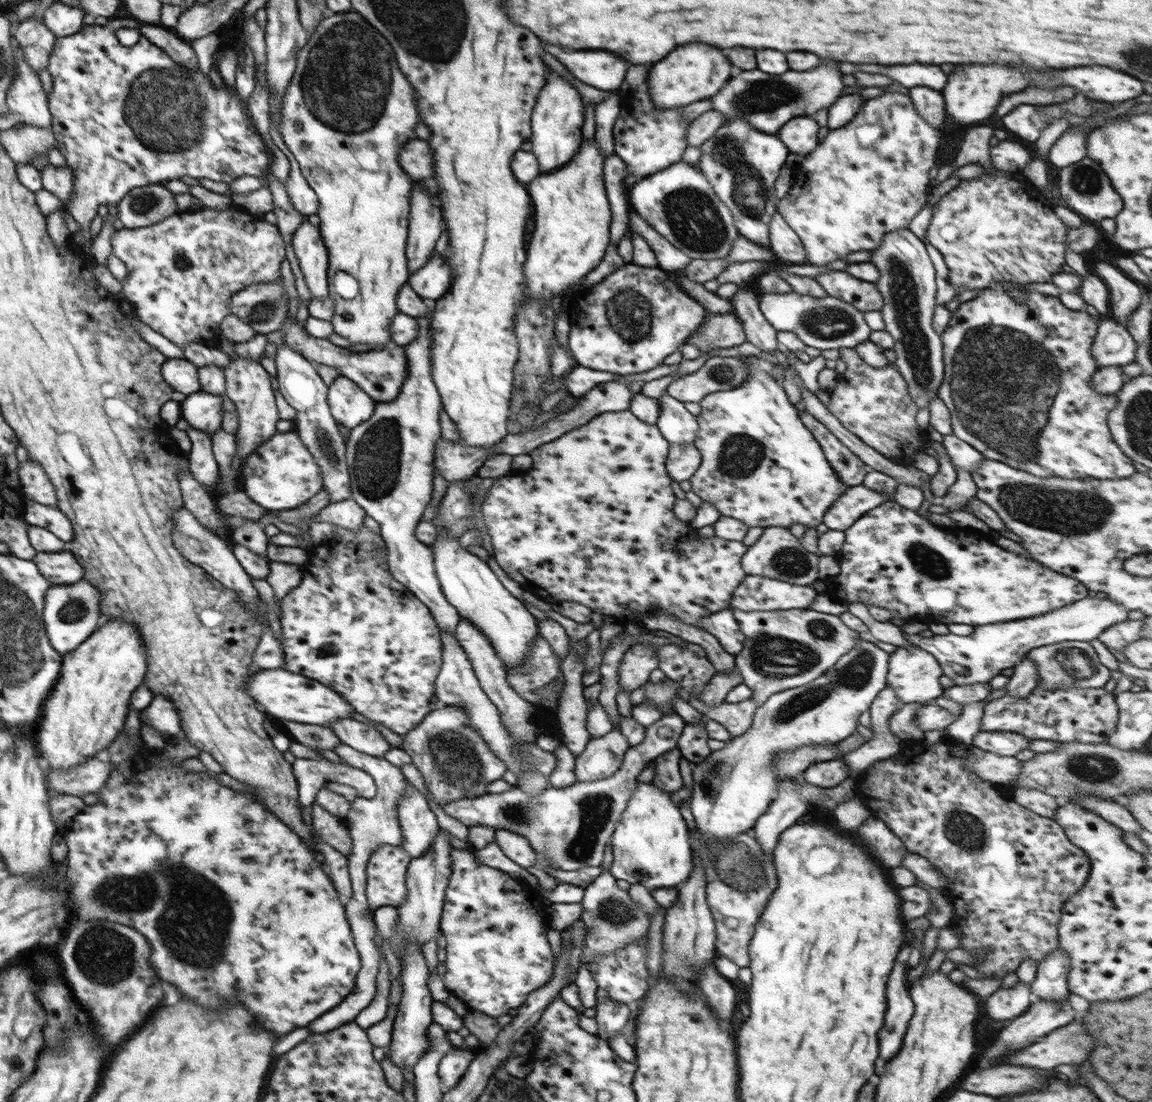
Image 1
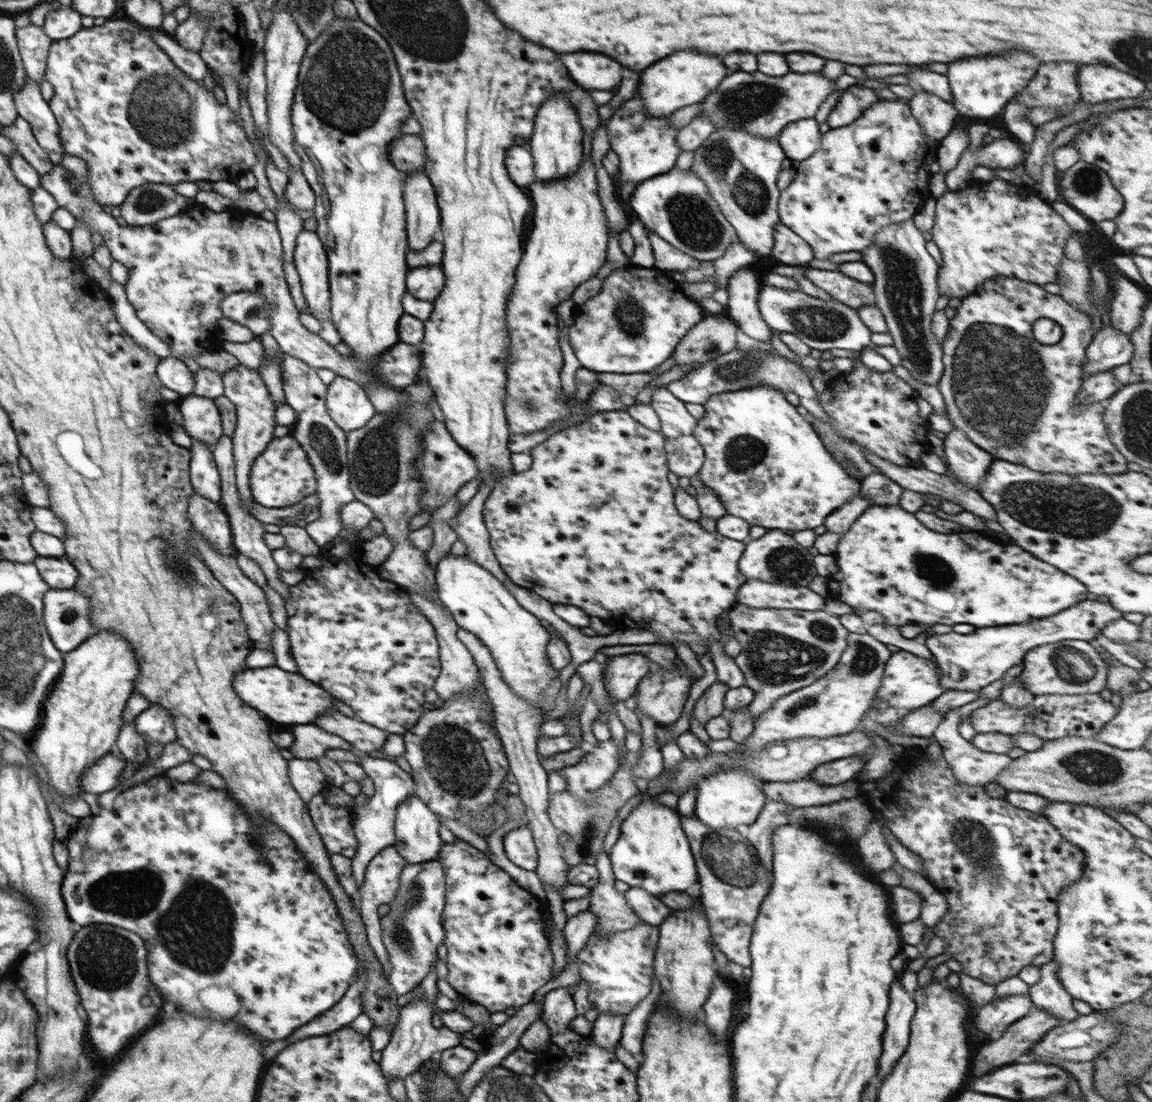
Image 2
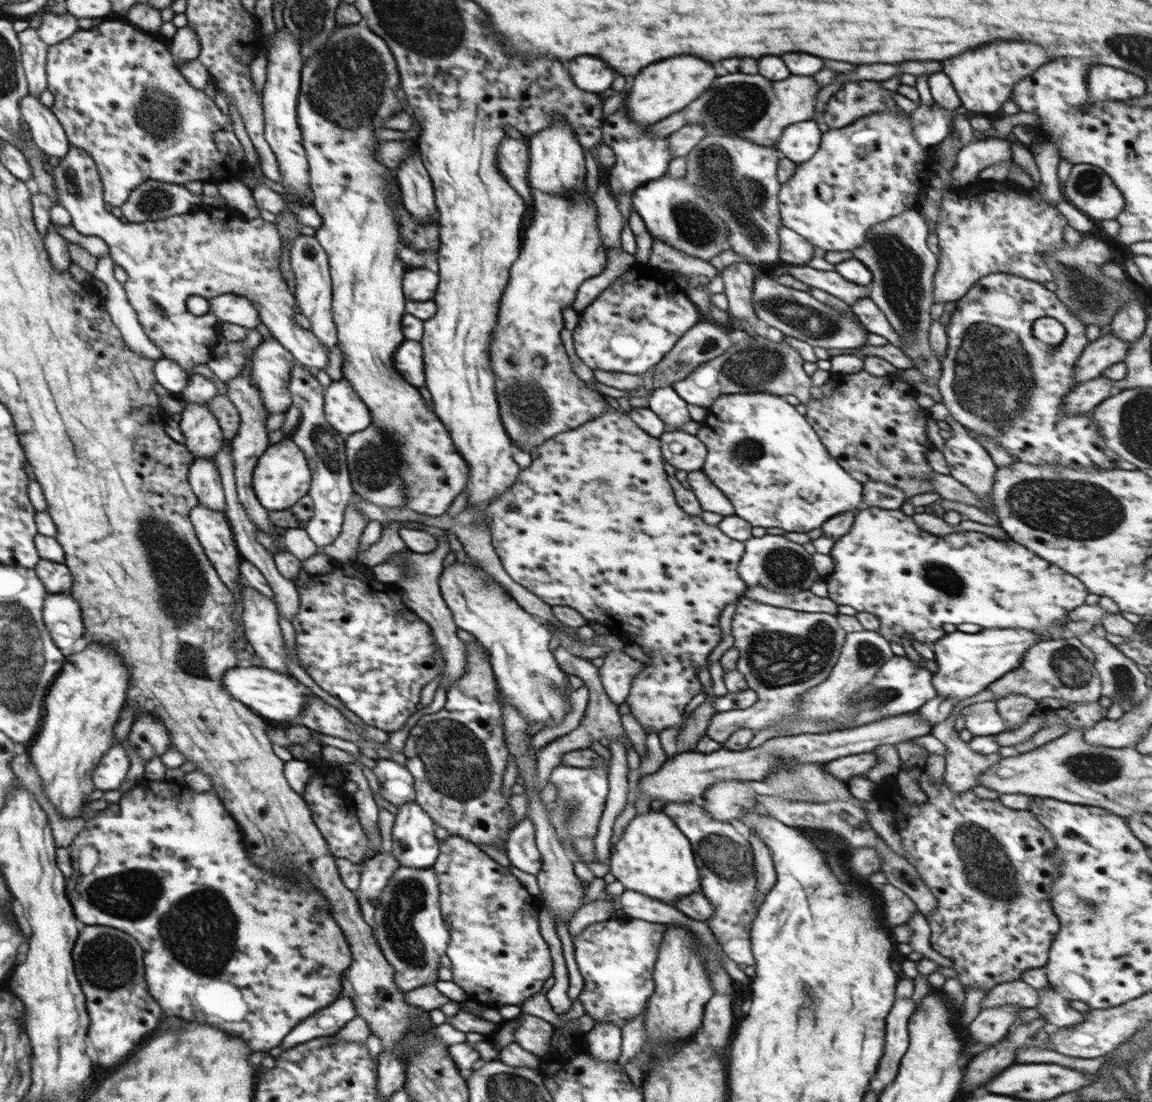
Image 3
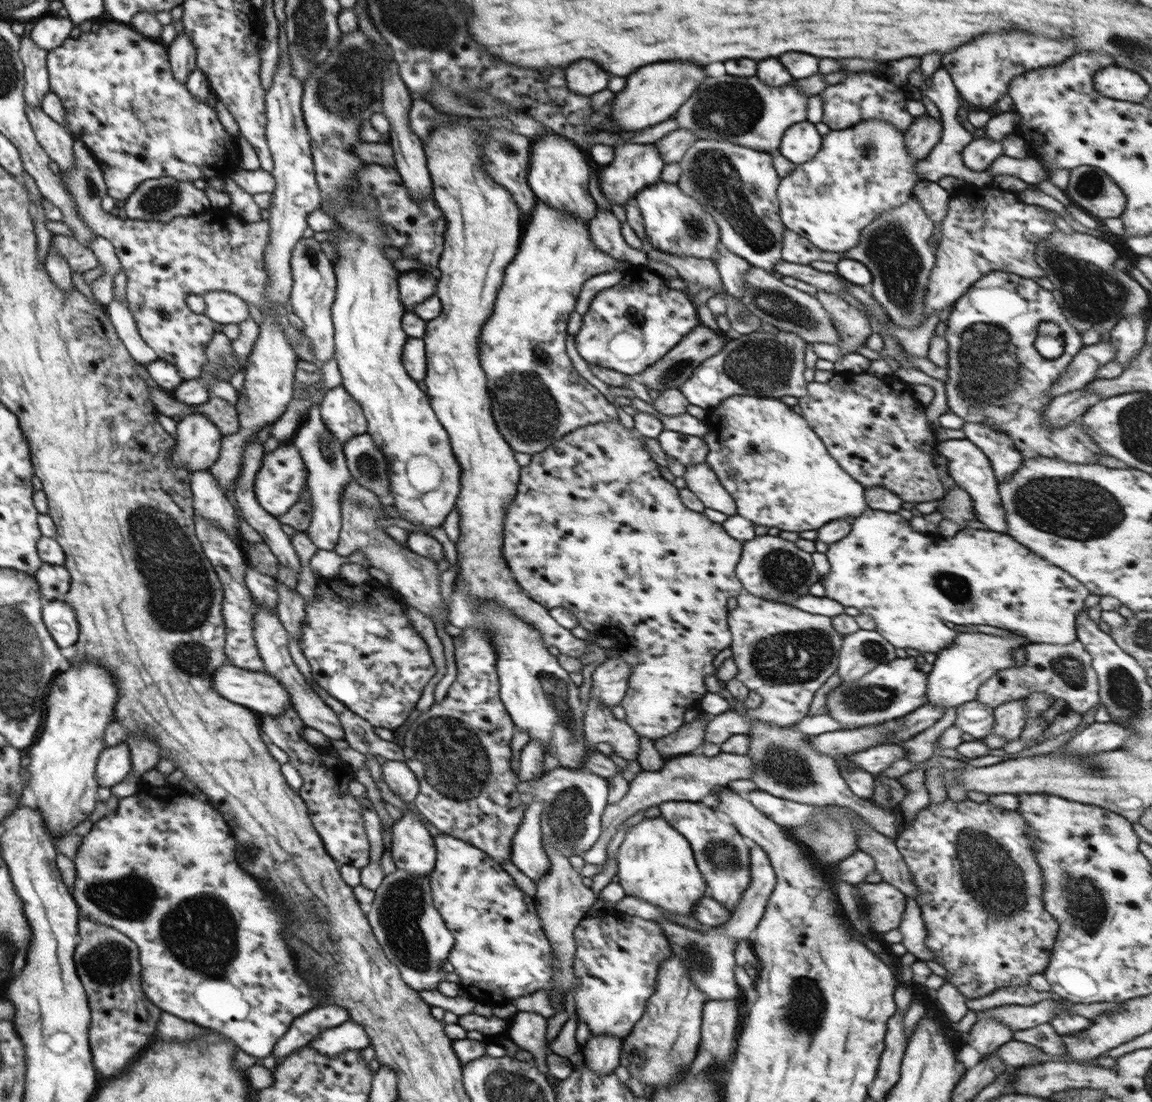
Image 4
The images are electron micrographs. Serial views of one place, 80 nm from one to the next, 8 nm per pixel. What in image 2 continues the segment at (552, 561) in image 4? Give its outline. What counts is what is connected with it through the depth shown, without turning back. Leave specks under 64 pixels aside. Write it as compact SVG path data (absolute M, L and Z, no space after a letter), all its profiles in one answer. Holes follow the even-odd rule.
M610 411L610 412L598 412L598 414L592 415L590 418L587 418L584 422L578 423L574 427L570 427L562 430L562 432L558 432L558 434L554 434L554 436L548 437L544 442L538 444L534 450L530 452L532 456L532 467L530 470L526 470L524 472L514 472L512 475L506 475L502 480L499 480L497 484L495 484L490 496L486 499L486 502L483 506L483 518L485 526L489 532L490 536L490 544L502 570L510 577L512 582L515 582L517 585L520 585L522 588L527 588L529 591L536 592L542 598L551 602L551 604L568 604L572 606L576 606L581 608L589 614L589 616L598 616L598 618L602 618L607 622L610 622L620 630L626 630L631 628L645 628L646 630L651 630L658 636L657 643L665 644L666 646L674 647L674 644L680 640L680 642L686 642L688 646L695 652L697 658L709 652L709 646L711 646L711 642L716 642L721 639L721 634L717 628L716 621L718 620L718 616L724 612L724 610L732 609L737 603L737 594L739 588L747 581L745 576L740 572L739 569L739 560L745 551L746 542L739 540L732 540L725 538L722 534L718 534L718 532L706 532L700 526L698 521L686 520L683 518L676 506L674 505L674 489L670 482L668 481L667 474L669 472L667 466L666 459L666 449L664 449L665 437L661 434L661 432L652 431L642 424L636 422L636 420L632 419L632 416L628 414L626 411ZM678 664L672 670L649 673L639 682L636 692L637 709L654 719L657 724L673 724L688 700L690 686L695 680L680 671Z

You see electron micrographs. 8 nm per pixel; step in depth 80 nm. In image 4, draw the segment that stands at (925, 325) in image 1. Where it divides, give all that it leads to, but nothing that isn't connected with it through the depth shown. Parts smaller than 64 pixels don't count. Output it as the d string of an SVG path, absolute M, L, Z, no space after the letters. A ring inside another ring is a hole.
M916 196L904 204L879 214L863 228L859 243L844 256L859 260L872 273L872 296L885 308L896 327L913 330L929 323L924 312L924 297L929 276L936 262L934 248L928 244L934 222Z

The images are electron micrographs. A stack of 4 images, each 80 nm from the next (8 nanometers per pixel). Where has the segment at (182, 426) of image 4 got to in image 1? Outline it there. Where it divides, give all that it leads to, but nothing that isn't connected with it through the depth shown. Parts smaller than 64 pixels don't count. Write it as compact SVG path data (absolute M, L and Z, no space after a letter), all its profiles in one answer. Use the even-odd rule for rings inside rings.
M199 391L180 401L182 419L188 421L190 427L208 435L221 429L224 412L224 397Z

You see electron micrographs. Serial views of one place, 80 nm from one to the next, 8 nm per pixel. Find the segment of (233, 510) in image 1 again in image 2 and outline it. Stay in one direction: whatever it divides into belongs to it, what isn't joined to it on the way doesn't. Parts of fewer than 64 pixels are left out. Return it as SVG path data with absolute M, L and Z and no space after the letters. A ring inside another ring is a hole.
M315 494L308 495L292 506L279 509L266 508L256 502L241 501L249 513L263 525L274 524L278 527L293 525L305 528L310 522L320 518L319 500Z

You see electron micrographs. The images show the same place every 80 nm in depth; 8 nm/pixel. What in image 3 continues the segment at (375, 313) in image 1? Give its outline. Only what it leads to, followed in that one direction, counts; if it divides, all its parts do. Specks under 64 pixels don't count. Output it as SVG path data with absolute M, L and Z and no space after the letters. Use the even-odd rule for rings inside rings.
M364 23L338 24L324 49L318 49L314 54L301 70L297 113L309 162L312 206L322 219L315 237L329 258L333 286L331 313L343 356L341 371L358 397L364 400L376 429L396 444L400 455L399 475L405 484L405 500L408 500L405 507L426 516L427 522L432 523L434 518L444 515L456 496L465 490L469 469L468 463L456 451L448 430L428 409L418 388L406 383L393 363L395 352L405 341L401 320L406 313L407 300L402 279L407 269L397 255L403 240L399 233L399 219L395 216L395 198L391 196L392 186L398 184L398 180L393 170L375 159L375 146L380 142L374 128L385 127L384 119L402 112L401 100L395 95L401 84L397 64L386 42Z

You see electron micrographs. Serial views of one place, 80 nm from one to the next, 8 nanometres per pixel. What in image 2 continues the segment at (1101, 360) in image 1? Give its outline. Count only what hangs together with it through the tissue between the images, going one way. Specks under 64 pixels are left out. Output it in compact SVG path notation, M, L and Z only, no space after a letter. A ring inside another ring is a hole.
M1112 325L1103 326L1086 348L1086 358L1083 360L1085 376L1129 364L1134 354L1133 348L1134 345L1128 334Z

